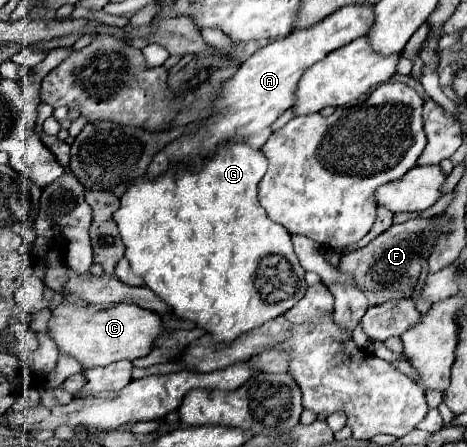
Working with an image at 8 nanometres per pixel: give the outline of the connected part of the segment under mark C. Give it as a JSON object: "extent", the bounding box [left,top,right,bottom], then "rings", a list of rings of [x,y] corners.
{"extent":[48,304,164,368],"rings":[[[60,304],[52,310],[48,322],[48,336],[58,344],[62,354],[76,358],[82,368],[108,366],[118,360],[136,360],[152,350],[154,340],[164,332],[162,320],[136,304],[114,304],[114,306],[80,306],[80,304]]]}

